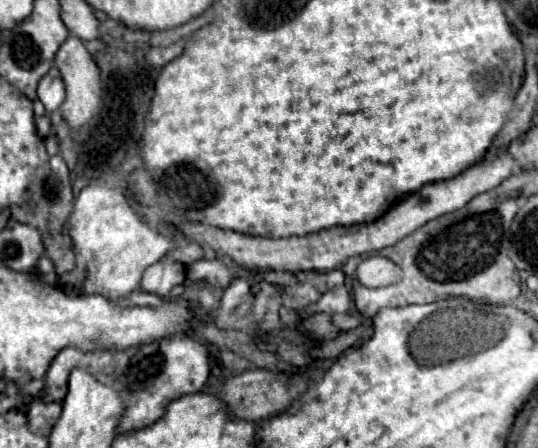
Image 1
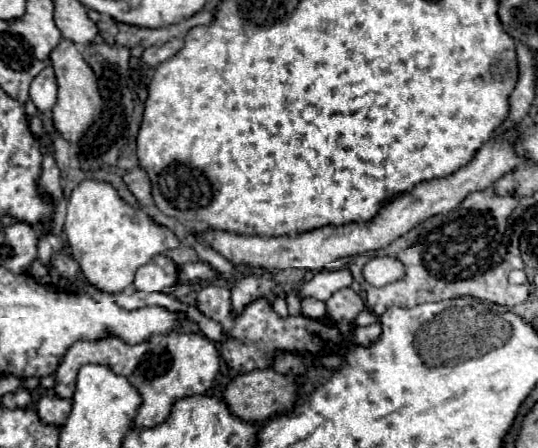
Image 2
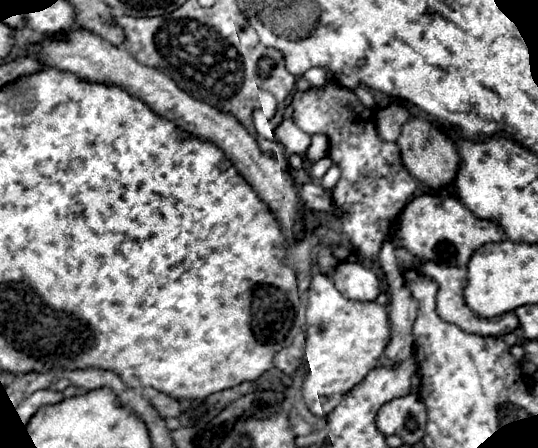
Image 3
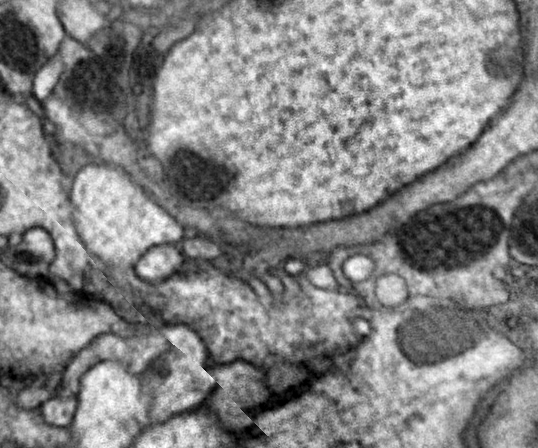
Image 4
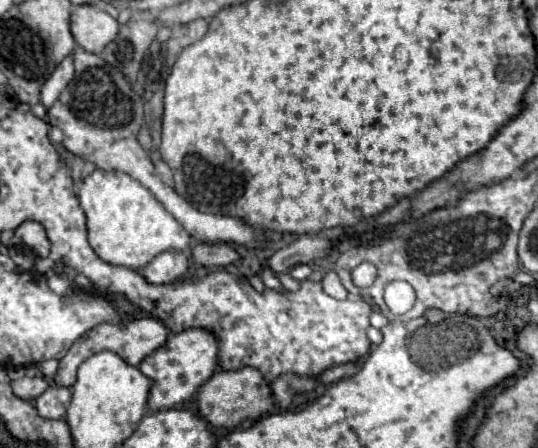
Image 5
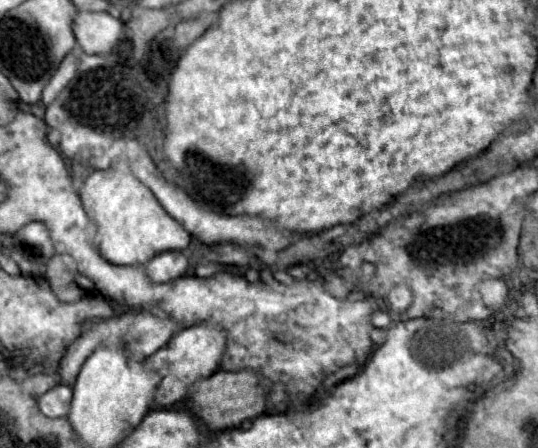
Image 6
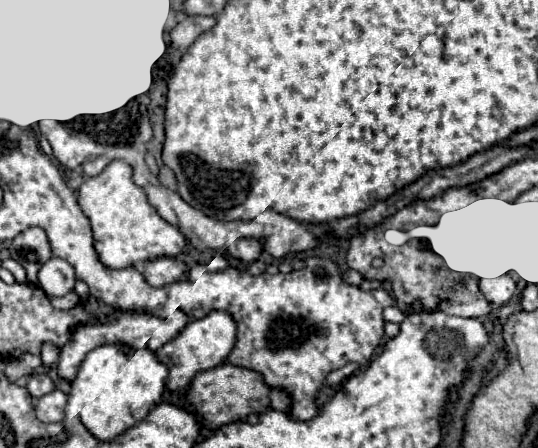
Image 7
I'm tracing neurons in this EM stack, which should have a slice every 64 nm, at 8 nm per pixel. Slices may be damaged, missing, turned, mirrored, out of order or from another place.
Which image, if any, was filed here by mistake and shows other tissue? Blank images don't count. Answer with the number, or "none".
none

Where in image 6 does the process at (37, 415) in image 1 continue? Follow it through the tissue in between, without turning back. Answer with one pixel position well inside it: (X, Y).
(57, 403)

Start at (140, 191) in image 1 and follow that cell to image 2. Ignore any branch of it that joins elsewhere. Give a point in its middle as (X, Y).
(138, 182)

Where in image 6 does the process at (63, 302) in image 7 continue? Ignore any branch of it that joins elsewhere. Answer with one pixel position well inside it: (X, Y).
(70, 293)

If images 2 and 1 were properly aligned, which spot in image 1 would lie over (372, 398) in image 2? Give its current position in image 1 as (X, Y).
(364, 399)

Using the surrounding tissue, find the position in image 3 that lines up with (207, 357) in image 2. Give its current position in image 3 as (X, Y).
(417, 211)

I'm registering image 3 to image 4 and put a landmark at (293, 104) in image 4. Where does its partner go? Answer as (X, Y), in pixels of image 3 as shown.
(158, 260)

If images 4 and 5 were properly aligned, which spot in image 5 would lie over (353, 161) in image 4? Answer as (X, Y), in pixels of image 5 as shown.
(361, 168)

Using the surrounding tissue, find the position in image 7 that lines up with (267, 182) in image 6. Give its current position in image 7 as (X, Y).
(261, 188)

